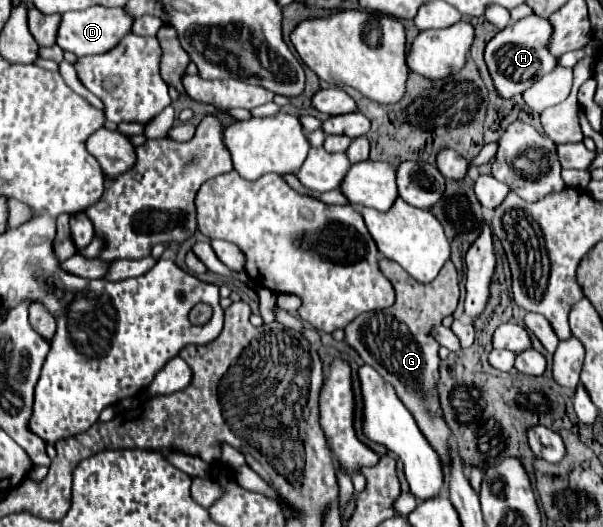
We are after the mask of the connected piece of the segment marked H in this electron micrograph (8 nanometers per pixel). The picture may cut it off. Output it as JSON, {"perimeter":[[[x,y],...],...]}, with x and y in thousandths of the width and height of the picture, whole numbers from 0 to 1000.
{"perimeter":[[[869,32],[862,40],[846,44],[836,59],[826,59],[803,93],[803,116],[809,123],[813,146],[819,154],[819,169],[826,184],[849,188],[859,176],[869,176],[886,154],[899,142],[922,131],[922,108],[915,108],[905,93],[912,74],[912,44],[896,32]]]}

